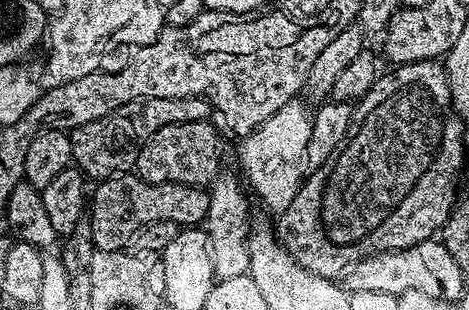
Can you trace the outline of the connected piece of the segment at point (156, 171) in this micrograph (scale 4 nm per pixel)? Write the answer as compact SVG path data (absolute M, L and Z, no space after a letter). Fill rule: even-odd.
M209 120L197 121L196 123L172 123L168 127L160 127L138 156L136 176L148 183L157 185L197 185L199 187L213 186L220 176L218 170L218 133L210 126Z

